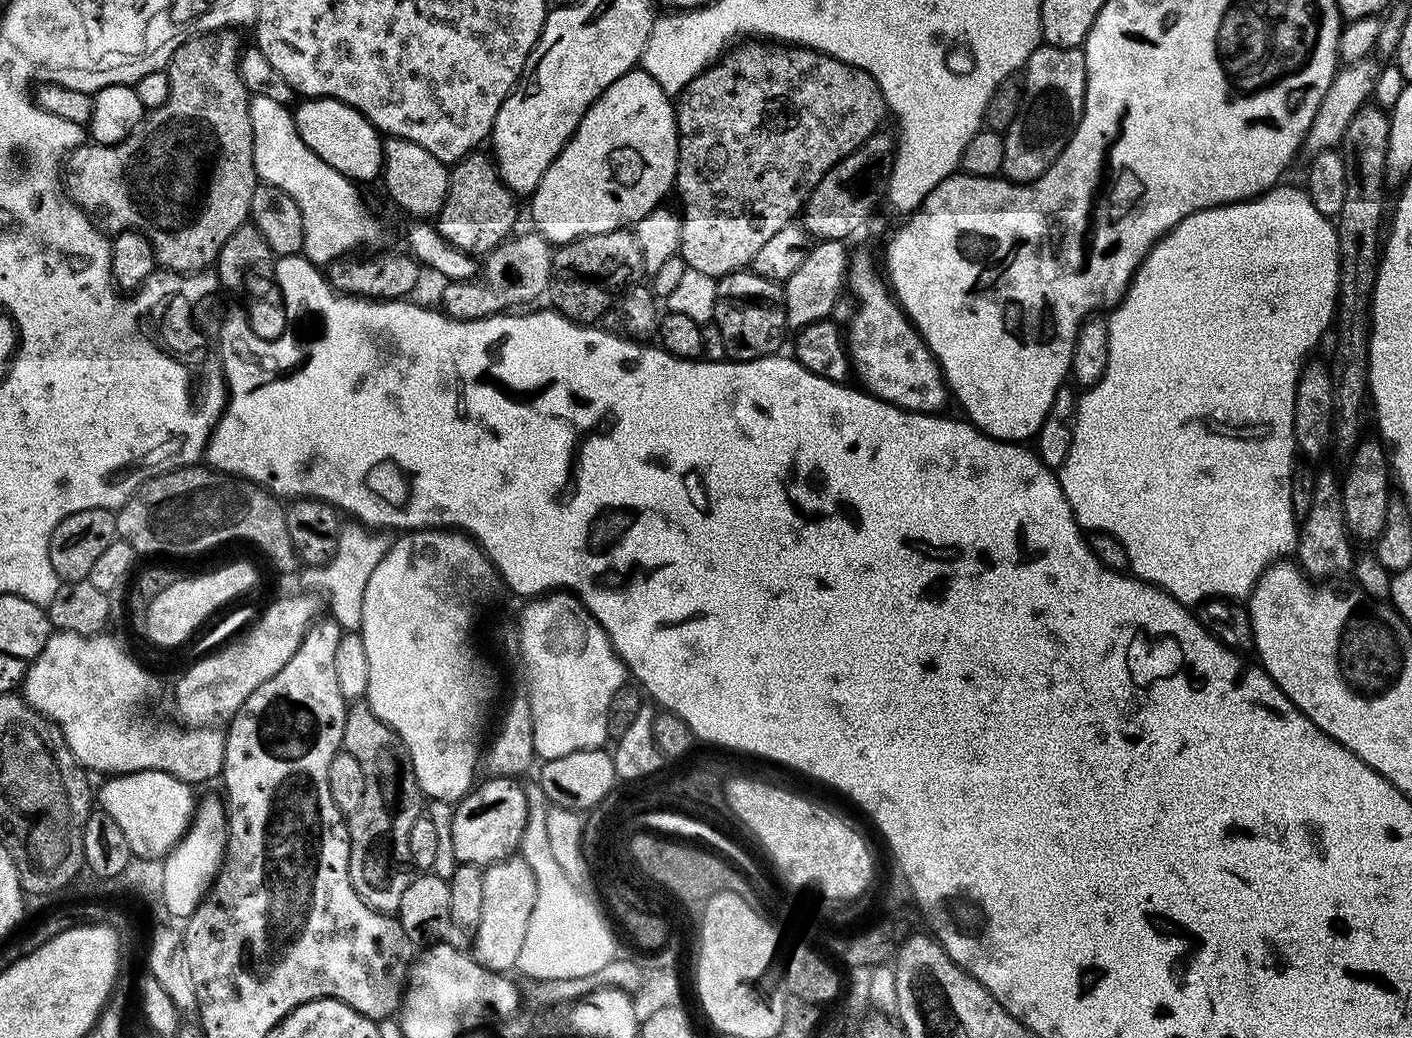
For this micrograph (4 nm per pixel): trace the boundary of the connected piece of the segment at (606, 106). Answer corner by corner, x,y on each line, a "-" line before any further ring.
633,70
614,81
586,110
576,133
554,158
530,197
531,227
549,244
569,244
580,236
606,234
619,228
636,225
646,214
653,212
664,195
673,191
676,182
676,110
673,97
668,96
643,70

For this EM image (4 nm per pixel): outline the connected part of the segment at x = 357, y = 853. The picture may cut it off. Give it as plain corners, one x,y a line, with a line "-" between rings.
356,702
349,707
342,748
343,751
354,754
355,760
362,766
362,774
366,774
366,794
358,816
368,824
353,823
350,828
350,882
354,890
358,890
358,894
374,910
389,914
399,913
402,893
406,886
410,886
414,875
414,865
410,858
410,826
414,826
414,818
422,814
422,793
418,778
414,774
412,759
399,734
390,726
386,726
386,722
382,722
378,714
374,714
367,702

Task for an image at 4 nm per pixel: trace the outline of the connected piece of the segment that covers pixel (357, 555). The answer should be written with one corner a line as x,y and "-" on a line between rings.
359,522
345,523
341,527
340,537
336,540
332,557
325,564
305,567
305,572
300,576
309,593
323,597
326,608
332,611
329,612
331,619
335,620
345,633
357,631
362,622
362,597
366,595
366,582
370,582
374,566
378,566
378,562
382,562
382,558
388,553
390,540
384,536
387,535
369,530

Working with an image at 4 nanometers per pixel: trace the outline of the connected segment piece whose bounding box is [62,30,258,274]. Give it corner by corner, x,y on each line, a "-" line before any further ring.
220,31
224,32
212,32
209,34
209,36
196,36
193,38
193,40
191,40
191,38
185,39
184,44
182,46
178,46
178,50
172,55
172,58
171,60
169,60
166,69
168,77
170,78
170,90
168,91
167,102
165,102
162,106
151,109
151,111
149,111
147,115
145,115
144,119
141,120
140,125
138,125
138,127
136,127
136,129
134,129
133,132
131,132
129,136
125,138
125,140
118,142
117,144
97,144
95,142
85,142
81,144
80,147
71,149
71,151
67,153
66,159
62,164
62,188
63,191
64,188
66,191
68,191
65,192
67,199
71,200
72,203
78,205
83,212
83,215
91,220
92,223
95,224
96,227
105,234
117,234
128,229
132,229
135,232
140,232
149,240
150,243
152,243
153,252
156,255
157,265
159,265
161,269
167,270
169,272
195,274
211,269
213,265
215,265
218,254
220,253
222,246
226,242
226,238
230,238
230,234
234,234
234,230
238,230
244,224
249,223
250,217
248,211
250,210
250,198
254,198
254,190
256,189
256,185
258,183
256,167
254,166
254,142
252,141
252,123
250,122
250,93
247,90
247,87
243,84
239,70
242,43
240,44
239,38
236,37
234,33
232,33
235,31

